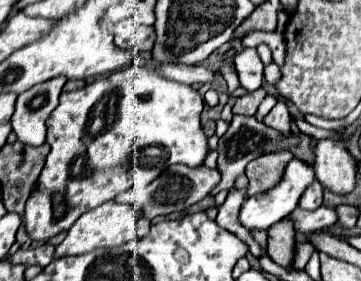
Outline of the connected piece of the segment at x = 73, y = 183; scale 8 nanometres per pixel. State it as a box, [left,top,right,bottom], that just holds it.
[26,62,208,240]

